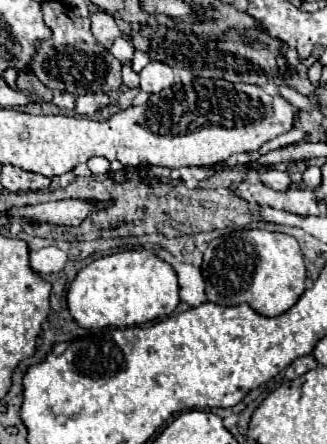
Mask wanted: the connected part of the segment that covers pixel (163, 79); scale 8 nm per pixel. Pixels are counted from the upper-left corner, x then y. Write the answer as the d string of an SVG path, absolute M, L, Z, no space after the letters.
M149 62L143 70L141 70L141 90L155 94L161 92L169 86L173 86L175 76L173 70L167 68L167 64L159 64L159 62Z

